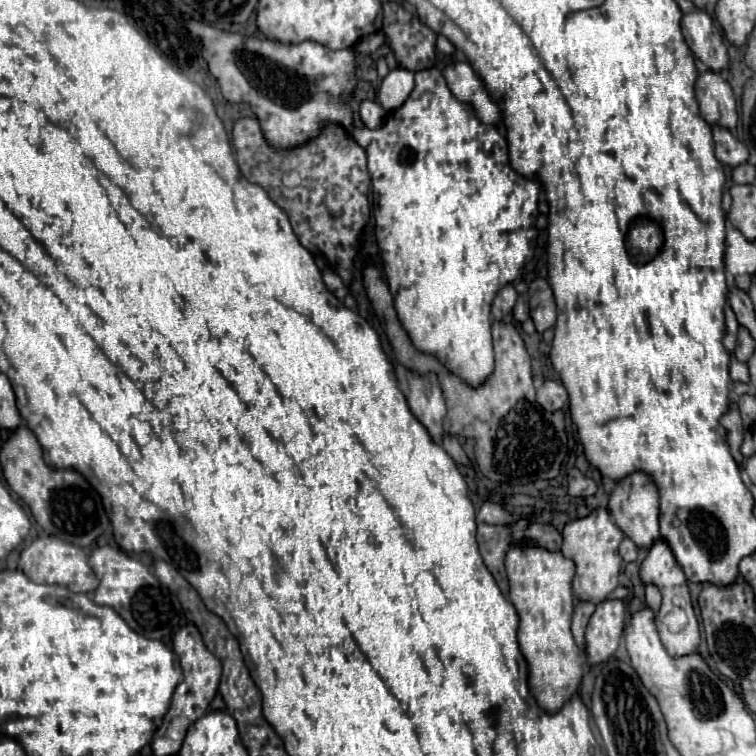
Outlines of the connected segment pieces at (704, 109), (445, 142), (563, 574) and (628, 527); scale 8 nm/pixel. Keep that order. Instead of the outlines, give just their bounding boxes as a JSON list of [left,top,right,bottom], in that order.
[[697,72,737,130],[351,68,541,386],[505,538,583,712],[609,472,659,548]]

